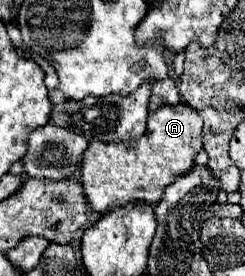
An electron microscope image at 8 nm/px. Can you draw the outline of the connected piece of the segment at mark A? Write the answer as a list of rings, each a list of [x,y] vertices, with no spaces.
[[[163,105],[161,109],[149,113],[147,131],[141,139],[131,143],[101,143],[91,141],[83,153],[81,163],[81,183],[83,193],[97,213],[107,213],[115,207],[125,207],[127,203],[147,203],[157,205],[161,193],[167,185],[175,181],[181,173],[187,173],[195,165],[195,157],[203,147],[203,121],[189,105]]]

